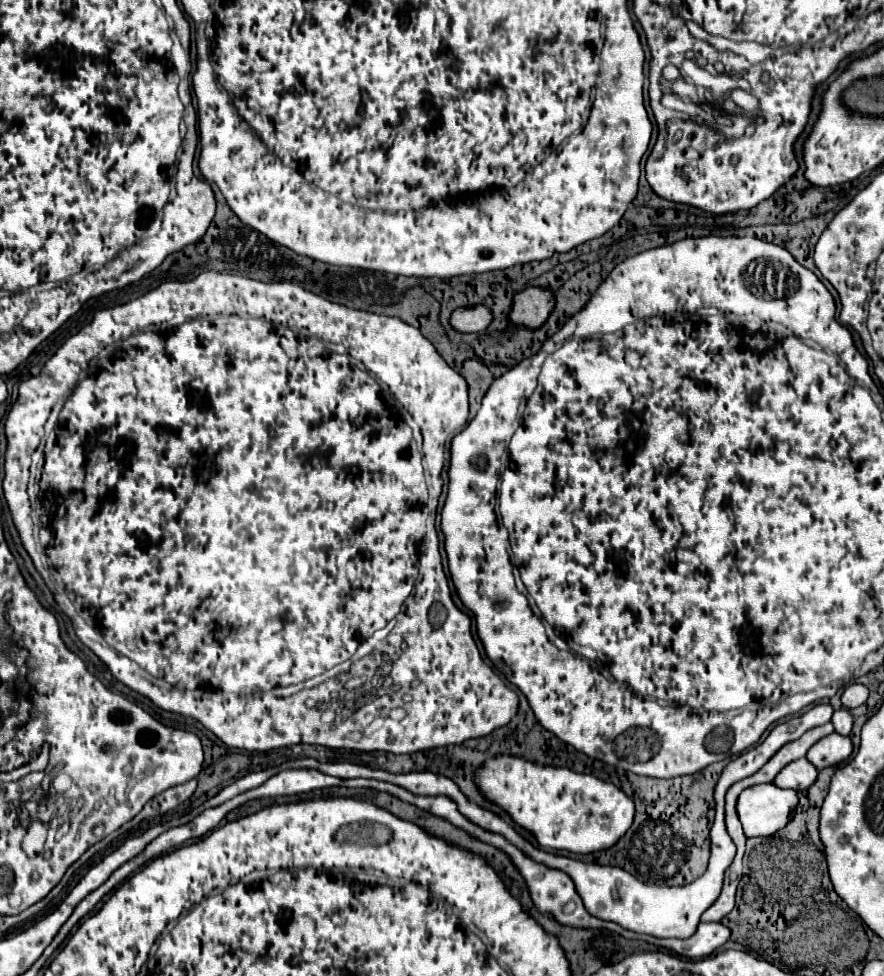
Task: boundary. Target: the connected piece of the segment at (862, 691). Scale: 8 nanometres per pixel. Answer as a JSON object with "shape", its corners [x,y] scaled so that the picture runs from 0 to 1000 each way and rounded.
{"shape":[[[971,700],[957,704],[955,710],[952,710],[952,722],[955,722],[957,726],[973,724],[980,716],[982,716],[982,706],[980,706],[977,702],[971,702]]]}

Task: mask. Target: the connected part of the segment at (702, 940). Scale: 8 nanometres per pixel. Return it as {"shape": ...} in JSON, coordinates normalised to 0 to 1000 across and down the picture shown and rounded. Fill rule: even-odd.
{"shape":[[[792,946],[790,954],[778,962],[738,962],[740,968],[753,970],[767,978],[792,983],[805,978],[826,962],[826,954],[817,946]]]}

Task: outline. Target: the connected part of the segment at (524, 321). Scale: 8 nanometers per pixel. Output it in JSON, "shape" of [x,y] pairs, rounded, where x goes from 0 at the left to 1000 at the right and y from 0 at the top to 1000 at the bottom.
{"shape":[[[597,294],[581,302],[575,329],[579,333],[590,333],[595,337],[609,337],[618,331],[624,317],[627,317],[627,302],[622,298]]]}

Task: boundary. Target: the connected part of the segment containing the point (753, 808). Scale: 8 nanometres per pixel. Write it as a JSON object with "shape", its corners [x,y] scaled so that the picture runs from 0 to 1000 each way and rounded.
{"shape":[[[876,802],[853,804],[837,813],[833,831],[844,858],[869,858],[885,849],[900,831],[903,815]]]}

